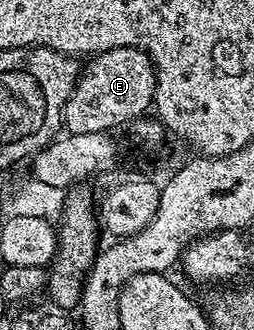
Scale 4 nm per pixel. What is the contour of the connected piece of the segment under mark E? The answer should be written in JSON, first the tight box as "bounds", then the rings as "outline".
{"bounds":[61,46,157,134],"outline":[[[124,46],[92,55],[84,63],[75,88],[61,113],[64,129],[70,134],[108,134],[124,122],[140,119],[145,109],[153,106],[157,71],[153,62],[139,48]]]}

